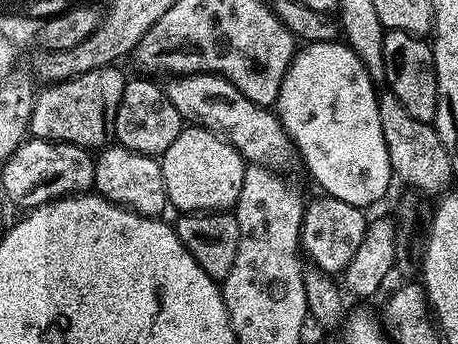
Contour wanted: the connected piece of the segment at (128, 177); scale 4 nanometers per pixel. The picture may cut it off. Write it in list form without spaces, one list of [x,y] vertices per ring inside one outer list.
[[[109,145],[96,152],[93,161],[93,187],[96,194],[127,207],[137,215],[164,216],[169,197],[163,185],[163,169],[152,155],[135,153],[120,145]]]

